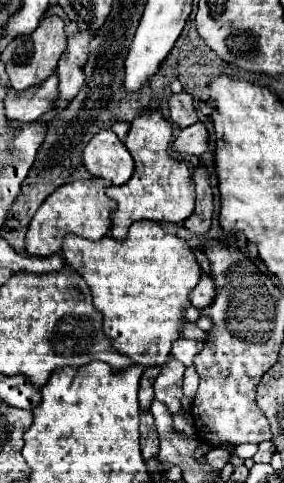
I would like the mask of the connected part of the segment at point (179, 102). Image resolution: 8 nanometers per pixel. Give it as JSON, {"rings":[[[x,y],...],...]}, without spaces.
{"rings":[[[180,92],[170,98],[170,118],[174,120],[174,124],[178,128],[186,128],[186,126],[198,122],[190,94]]]}

